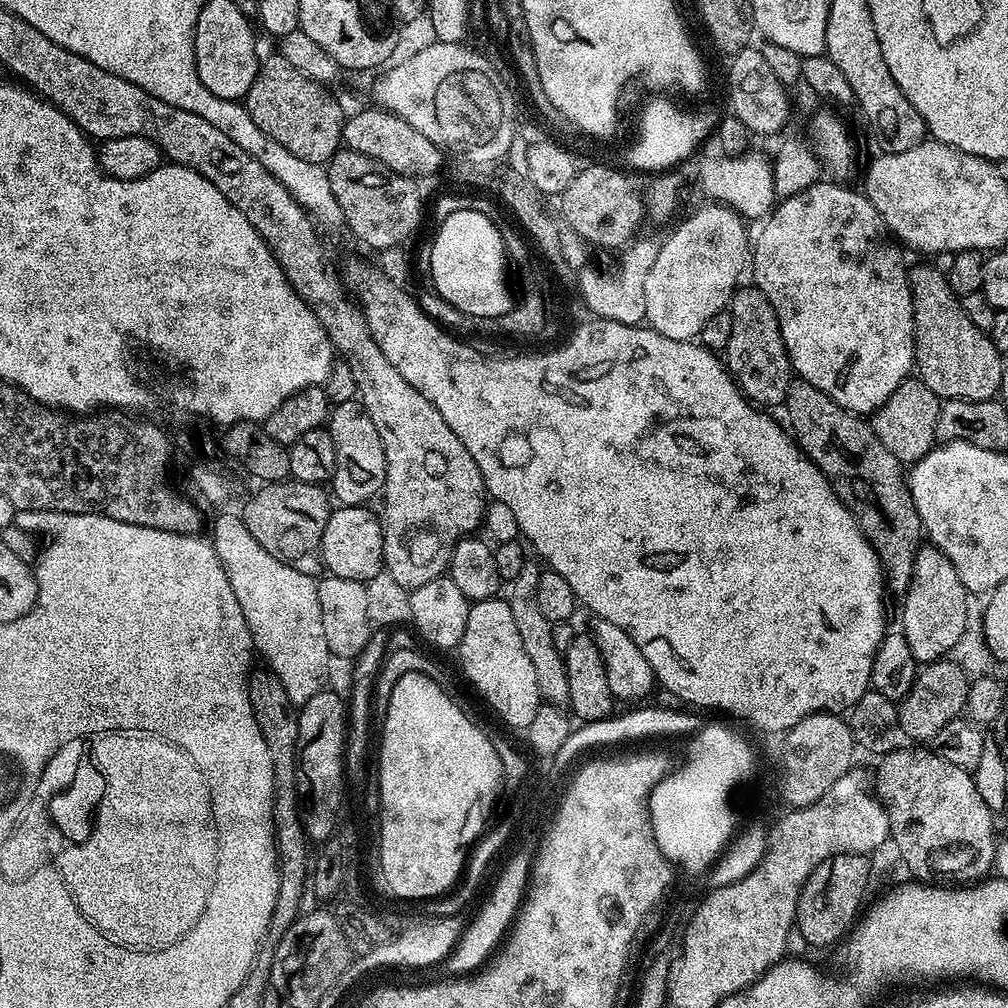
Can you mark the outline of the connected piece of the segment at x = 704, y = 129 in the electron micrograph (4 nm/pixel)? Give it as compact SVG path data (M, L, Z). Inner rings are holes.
M654 102L640 112L640 128L636 143L628 152L628 160L636 170L658 174L690 157L696 148L717 129L720 116L688 116L667 102Z

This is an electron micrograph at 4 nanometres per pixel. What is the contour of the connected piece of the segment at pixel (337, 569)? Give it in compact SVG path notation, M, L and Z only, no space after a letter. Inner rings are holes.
M340 506L326 522L320 553L325 569L338 578L371 582L384 567L384 525L368 506Z

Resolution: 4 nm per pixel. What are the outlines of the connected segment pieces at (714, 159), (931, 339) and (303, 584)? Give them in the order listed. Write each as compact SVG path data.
M747 151L739 156L725 156L714 152L704 161L698 172L698 182L707 199L727 204L745 219L765 219L775 207L777 194L774 186L773 161L760 152Z
M935 263L912 264L908 269L908 285L914 302L914 330L916 331L916 363L919 379L924 381L941 401L990 400L999 393L1005 357L994 346L989 333L970 320L961 304L961 297L950 290L945 273L939 272Z
M224 512L212 524L211 539L216 546L216 553L222 562L222 570L226 570L226 578L230 578L230 590L234 590L234 598L238 598L238 606L242 606L242 614L246 618L246 626L250 626L253 649L265 660L267 671L273 672L282 682L282 690L286 690L289 705L302 706L314 698L314 694L325 691L324 679L328 676L328 660L330 653L326 646L326 630L322 630L322 606L318 606L317 581L311 576L302 574L286 566L286 562L278 562L274 554L262 550L250 530L246 530L243 515Z

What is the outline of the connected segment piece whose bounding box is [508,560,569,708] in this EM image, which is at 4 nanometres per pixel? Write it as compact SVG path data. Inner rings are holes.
M526 560L518 578L511 581L510 588L512 590L508 594L508 601L511 606L511 614L514 617L514 626L517 627L518 634L521 635L522 648L529 655L530 662L533 663L541 699L553 707L561 706L562 708L567 705L569 700L569 680L562 652L553 642L552 625L538 605L538 578L542 570L539 563L534 562Z

